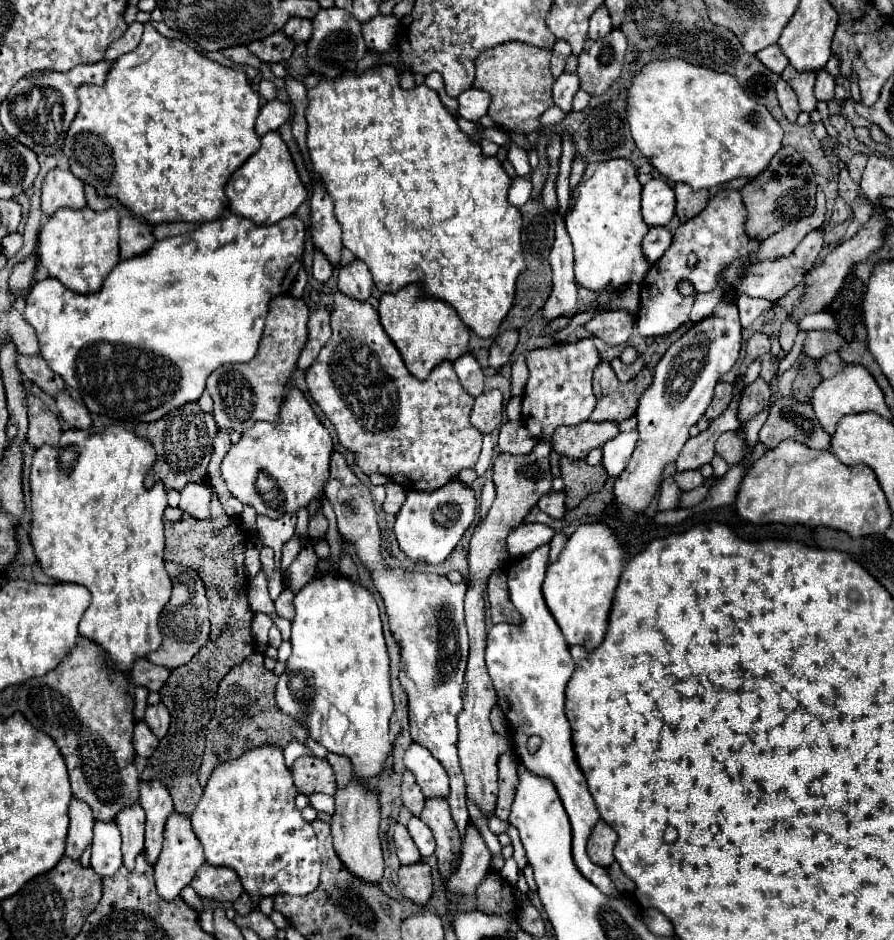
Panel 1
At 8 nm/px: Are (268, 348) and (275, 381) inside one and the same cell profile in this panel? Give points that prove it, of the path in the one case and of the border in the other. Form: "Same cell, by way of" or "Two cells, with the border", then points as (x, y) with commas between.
Same cell, by way of (271, 371)

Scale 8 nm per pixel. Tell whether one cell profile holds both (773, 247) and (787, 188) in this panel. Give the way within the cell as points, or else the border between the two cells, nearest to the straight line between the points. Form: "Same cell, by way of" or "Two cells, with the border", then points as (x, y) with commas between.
Two cells, with the border (760, 242), (766, 241), (771, 235), (775, 235), (775, 233), (782, 231), (785, 227), (811, 216), (815, 210), (818, 188)

